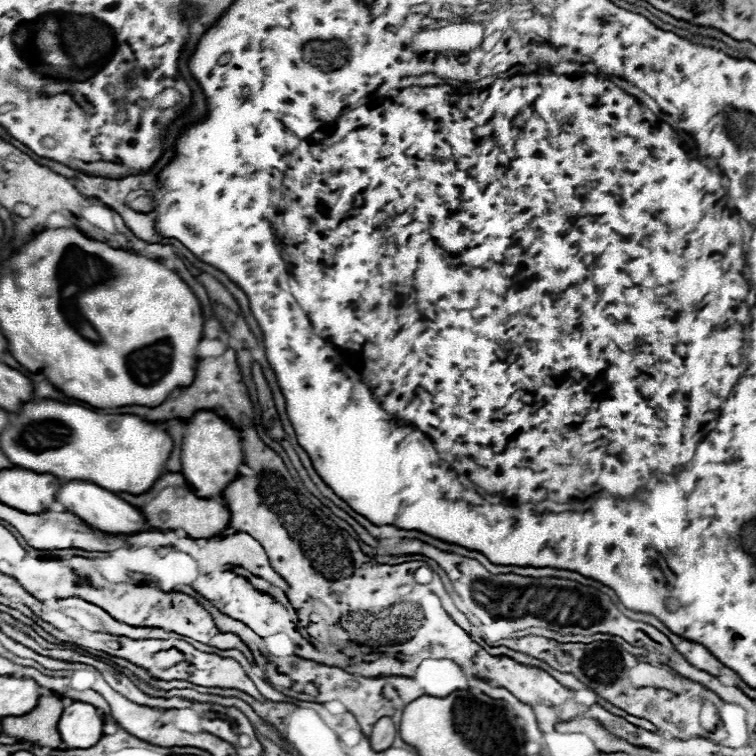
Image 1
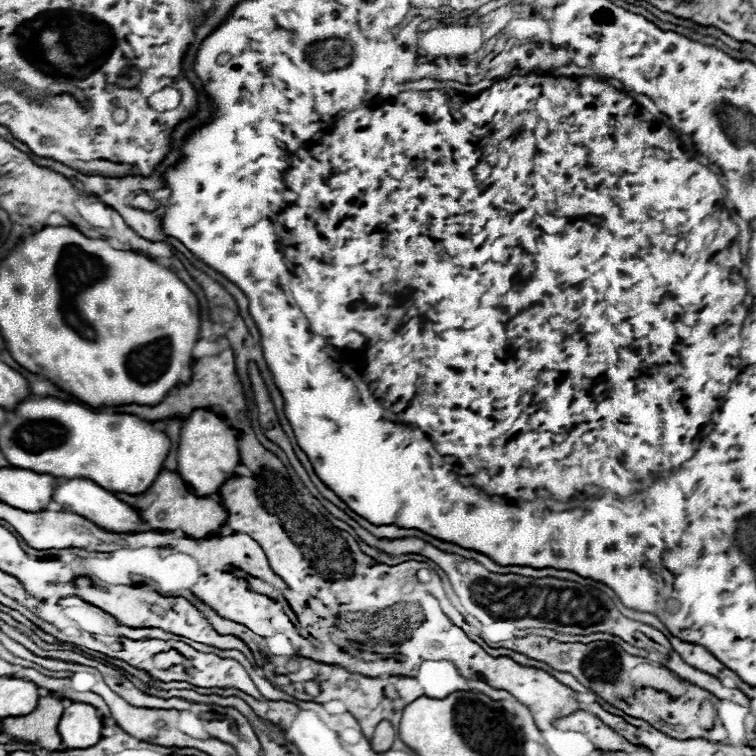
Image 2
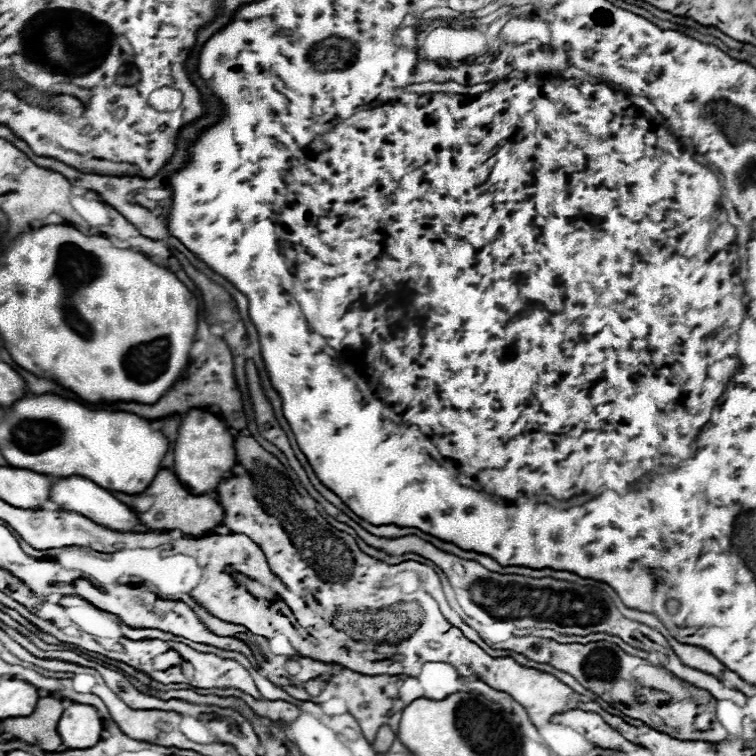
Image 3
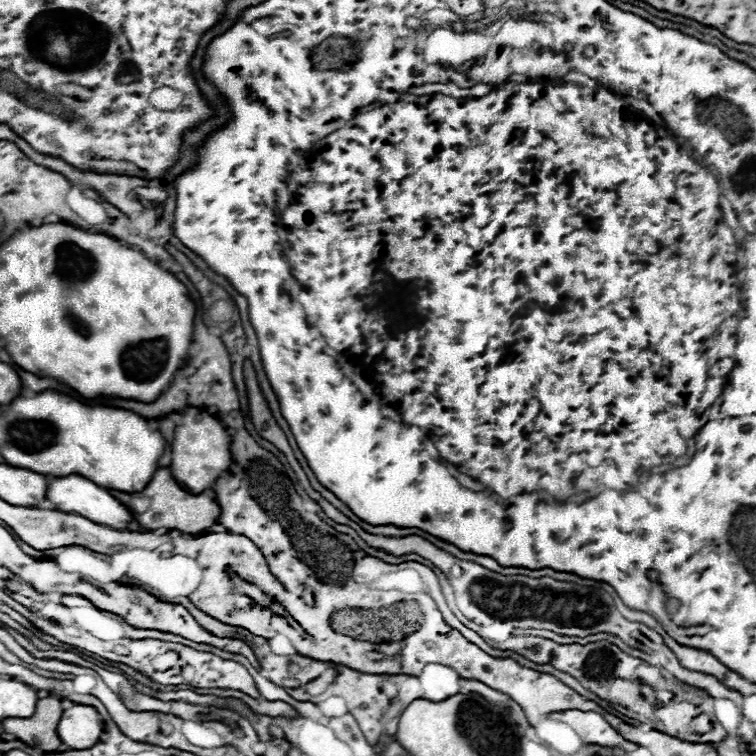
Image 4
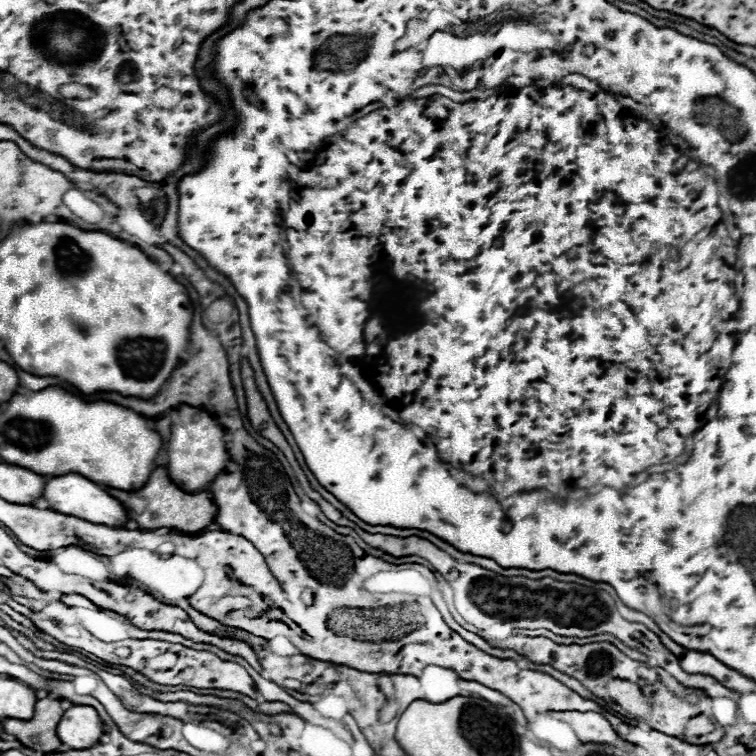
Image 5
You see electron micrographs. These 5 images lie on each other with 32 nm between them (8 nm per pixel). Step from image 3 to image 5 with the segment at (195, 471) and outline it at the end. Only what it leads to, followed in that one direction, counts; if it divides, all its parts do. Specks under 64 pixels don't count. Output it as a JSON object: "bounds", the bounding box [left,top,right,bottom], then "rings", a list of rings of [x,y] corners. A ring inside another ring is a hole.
{"bounds":[168,406,230,492],"rings":[[[182,406],[178,410],[180,422],[172,426],[172,436],[168,442],[168,474],[170,478],[186,492],[202,492],[210,482],[220,476],[226,470],[226,464],[230,462],[230,454],[226,452],[224,434],[226,430],[212,422],[212,417],[202,408],[194,406]]]}

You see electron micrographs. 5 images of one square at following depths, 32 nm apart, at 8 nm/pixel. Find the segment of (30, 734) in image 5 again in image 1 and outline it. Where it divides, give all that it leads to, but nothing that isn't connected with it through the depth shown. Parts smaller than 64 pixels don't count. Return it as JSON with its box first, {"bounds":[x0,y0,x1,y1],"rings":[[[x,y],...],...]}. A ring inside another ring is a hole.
{"bounds":[2,696,62,748],"rings":[[[40,696],[38,706],[24,716],[6,716],[2,718],[2,732],[30,740],[38,746],[58,748],[62,738],[58,732],[58,720],[62,716],[60,696]]]}

